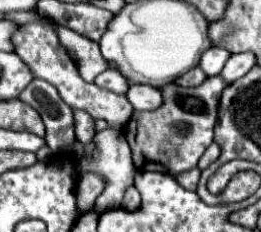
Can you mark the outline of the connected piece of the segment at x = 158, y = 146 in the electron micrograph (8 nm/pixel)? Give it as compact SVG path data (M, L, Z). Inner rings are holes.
M207 78L199 88L183 88L177 84L165 84L161 86L163 104L161 108L153 112L135 112L131 120L125 126L125 140L131 146L133 154L133 166L137 170L149 170L149 172L161 172L167 176L183 174L197 166L197 160L207 150L207 146L213 142L213 124L217 118L217 104L221 90L227 84L219 78ZM177 126L185 126L189 134L185 138L175 138Z

